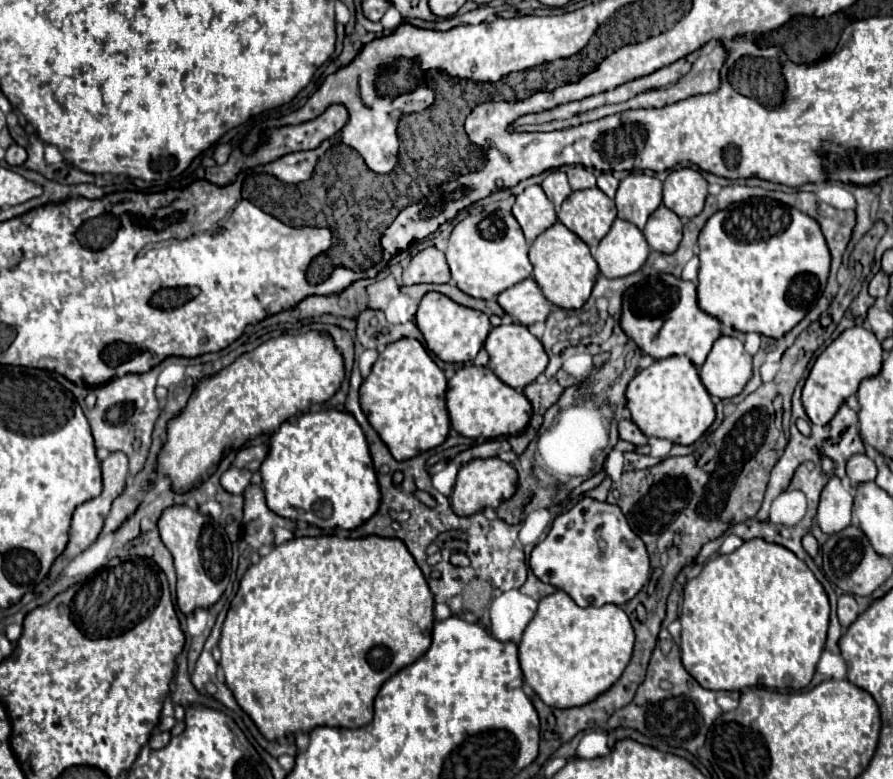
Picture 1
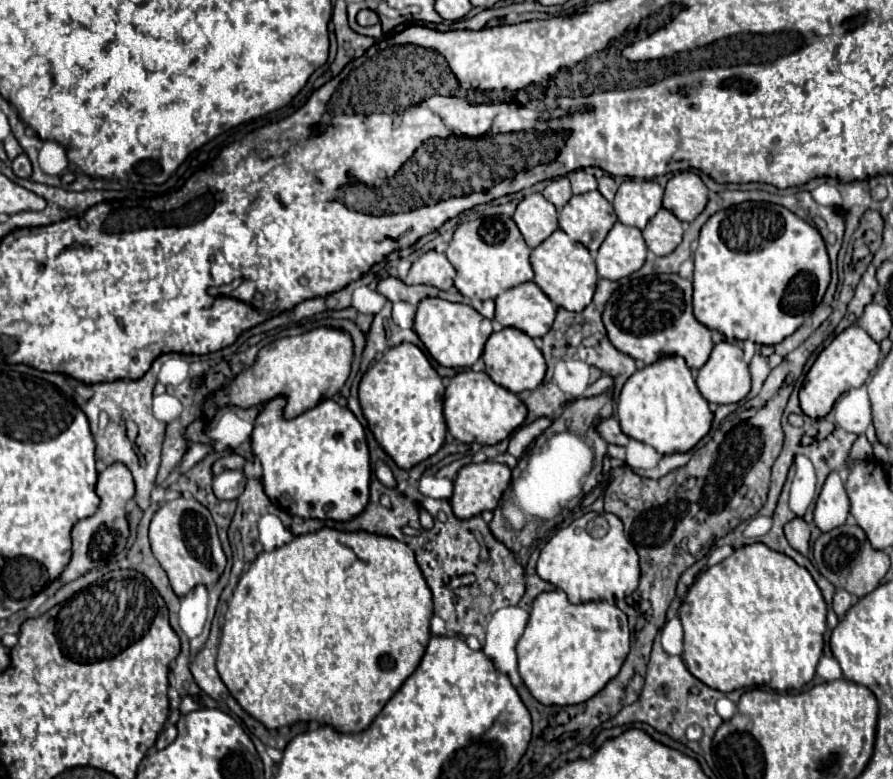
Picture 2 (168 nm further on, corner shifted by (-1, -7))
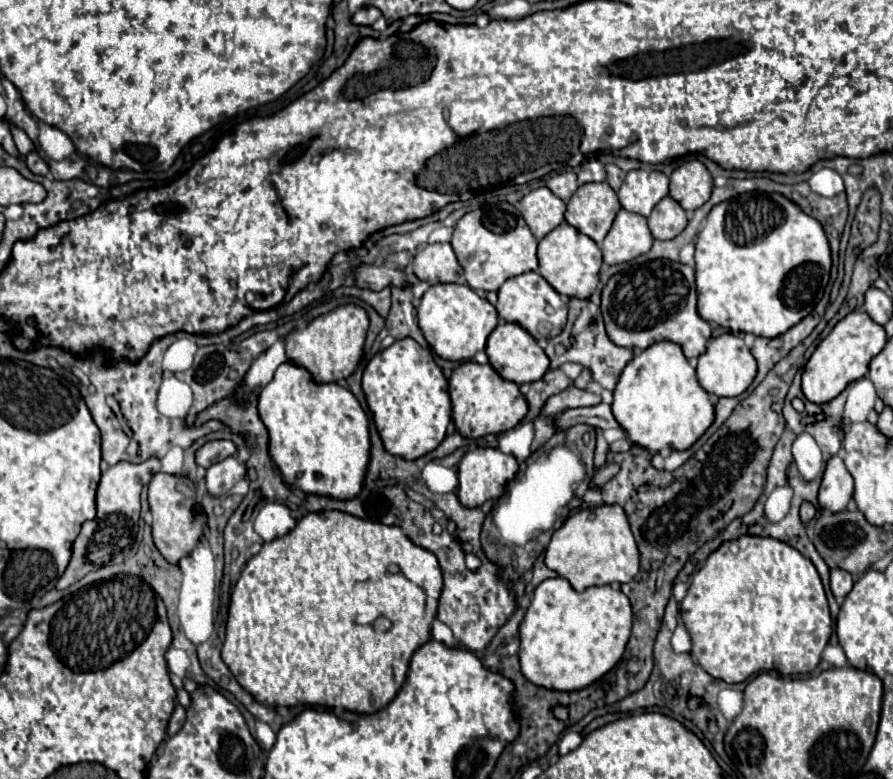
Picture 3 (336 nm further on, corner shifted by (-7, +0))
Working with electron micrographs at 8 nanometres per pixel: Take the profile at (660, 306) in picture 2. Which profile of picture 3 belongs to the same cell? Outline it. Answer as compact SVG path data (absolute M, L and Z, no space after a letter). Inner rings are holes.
M650 260L644 264L632 262L618 274L614 274L606 288L602 290L602 316L606 324L606 332L610 340L624 348L640 348L646 350L654 342L676 342L682 346L686 358L698 358L706 352L706 344L712 336L710 324L696 310L696 284L694 284L694 268L670 262L670 260Z

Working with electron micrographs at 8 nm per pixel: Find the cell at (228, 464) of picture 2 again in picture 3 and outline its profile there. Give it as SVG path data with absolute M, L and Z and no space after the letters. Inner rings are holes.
M216 440L216 442L208 442L206 446L202 446L198 452L196 452L196 462L198 466L212 466L216 462L222 462L224 458L228 456L234 456L236 454L236 446L232 442L222 442L222 440Z

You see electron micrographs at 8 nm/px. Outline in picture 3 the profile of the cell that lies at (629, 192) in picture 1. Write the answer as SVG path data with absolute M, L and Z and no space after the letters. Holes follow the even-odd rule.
M630 170L622 188L618 190L618 198L624 210L636 212L642 216L650 216L652 208L668 196L668 176L662 172L648 170Z

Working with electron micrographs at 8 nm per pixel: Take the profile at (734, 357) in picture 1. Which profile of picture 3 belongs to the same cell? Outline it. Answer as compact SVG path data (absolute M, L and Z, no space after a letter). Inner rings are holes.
M727 332L710 340L706 352L698 358L698 382L708 394L716 396L740 396L756 376L756 360L746 348L741 336Z

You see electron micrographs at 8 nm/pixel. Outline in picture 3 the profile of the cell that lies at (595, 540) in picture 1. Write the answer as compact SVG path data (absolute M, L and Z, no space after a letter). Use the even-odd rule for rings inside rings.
M602 504L570 516L554 532L546 548L544 562L558 576L566 578L576 592L582 592L590 586L604 586L612 582L628 584L638 574L640 554L624 510L616 504Z

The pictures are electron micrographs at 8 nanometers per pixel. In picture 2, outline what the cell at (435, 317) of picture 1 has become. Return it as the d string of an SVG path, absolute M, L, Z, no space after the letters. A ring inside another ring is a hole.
M426 297L420 301L414 321L414 331L418 333L420 341L442 367L472 367L482 355L484 343L492 333L492 321L482 317L472 305L436 297Z

